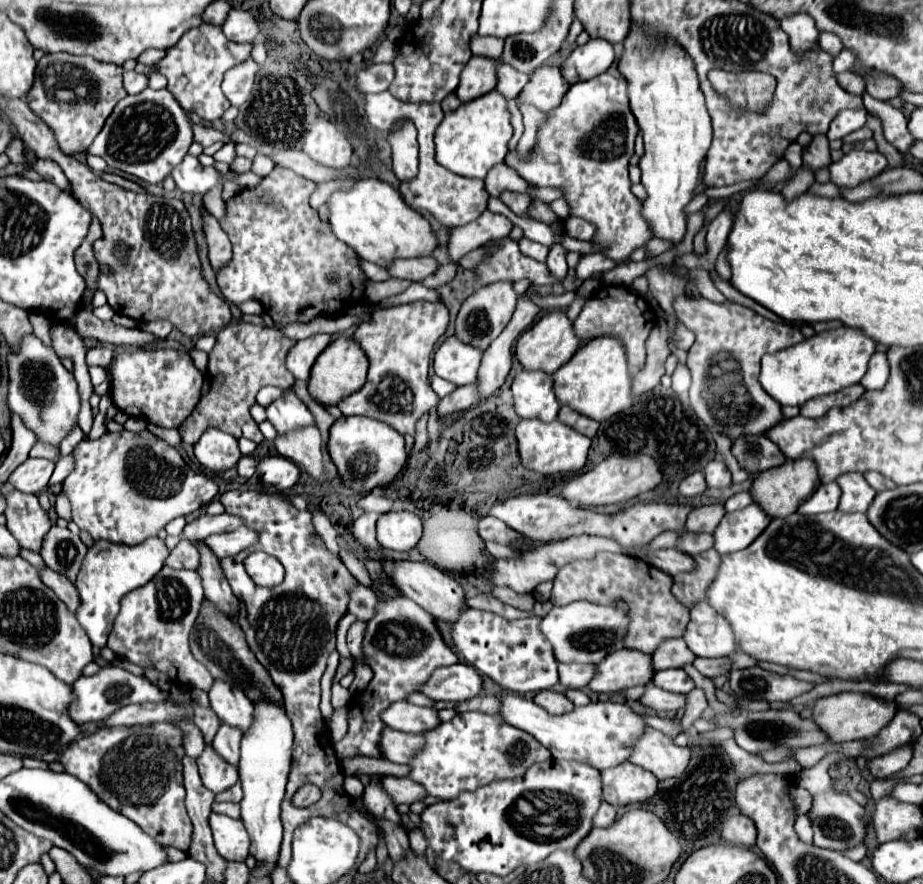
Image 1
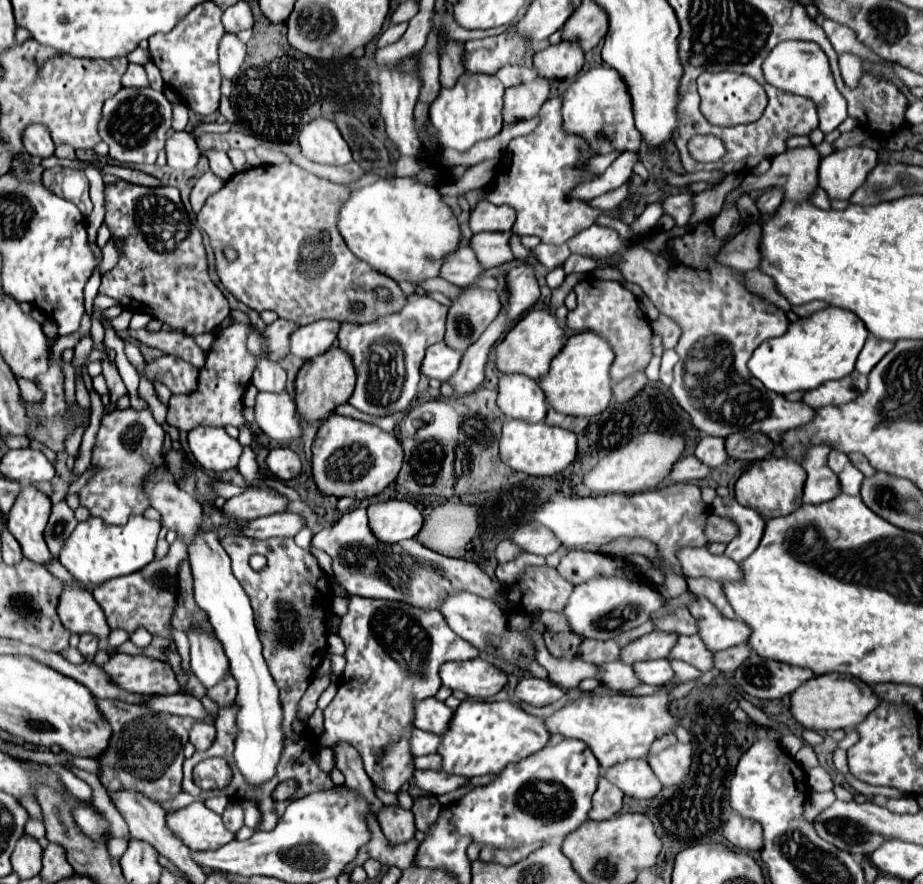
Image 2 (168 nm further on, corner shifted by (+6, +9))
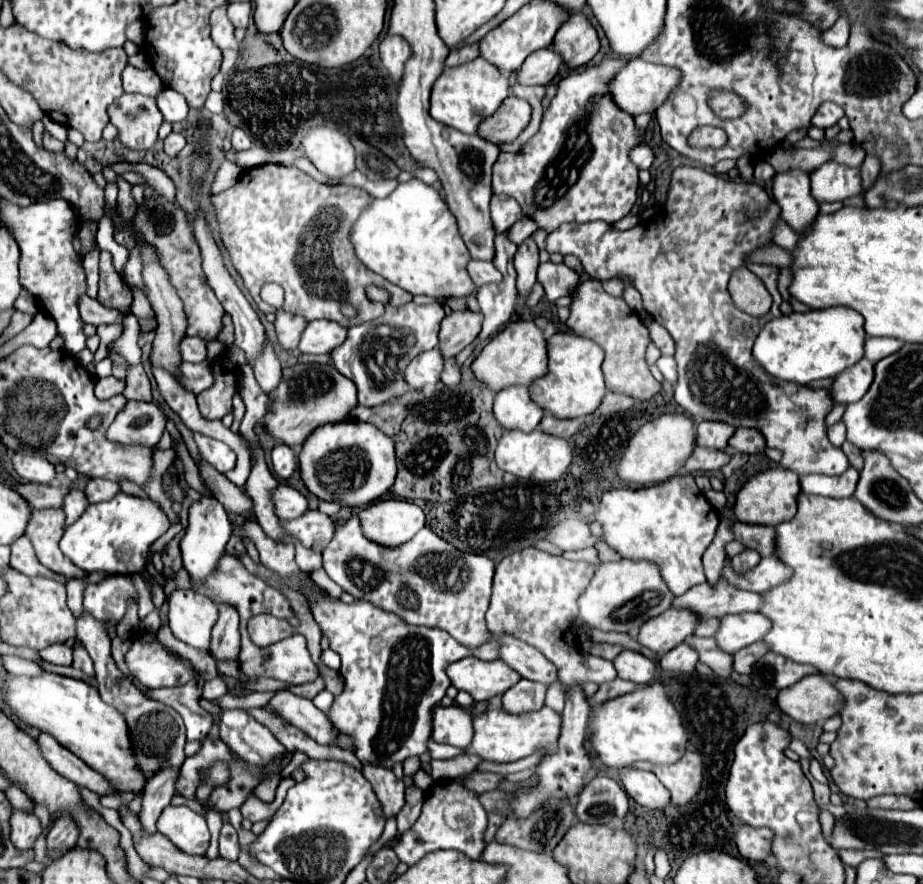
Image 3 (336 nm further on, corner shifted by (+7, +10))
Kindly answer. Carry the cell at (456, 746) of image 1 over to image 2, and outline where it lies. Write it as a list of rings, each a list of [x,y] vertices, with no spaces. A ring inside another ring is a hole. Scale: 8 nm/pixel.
[[[464,700],[452,718],[450,730],[442,736],[442,746],[438,754],[444,758],[442,770],[448,774],[462,776],[484,776],[500,774],[504,766],[520,762],[530,754],[544,748],[548,740],[548,730],[542,718],[524,712],[518,704],[504,702],[472,702]]]

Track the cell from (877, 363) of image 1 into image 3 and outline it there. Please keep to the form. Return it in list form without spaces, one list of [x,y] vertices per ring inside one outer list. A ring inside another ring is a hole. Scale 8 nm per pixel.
[[[867,337],[865,341],[865,359],[871,363],[881,361],[883,357],[895,353],[901,349],[901,341],[899,339],[891,339],[891,337]]]

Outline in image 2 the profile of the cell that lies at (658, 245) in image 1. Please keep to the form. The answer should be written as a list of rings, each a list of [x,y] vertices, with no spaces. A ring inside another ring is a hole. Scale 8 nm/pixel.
[[[676,194],[666,196],[662,200],[664,212],[676,220],[678,226],[686,226],[690,214],[692,214],[692,194]]]

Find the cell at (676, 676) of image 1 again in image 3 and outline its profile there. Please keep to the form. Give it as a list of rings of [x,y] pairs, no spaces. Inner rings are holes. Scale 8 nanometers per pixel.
[[[625,649],[613,661],[613,665],[621,679],[627,679],[627,681],[633,681],[639,685],[651,683],[655,679],[655,671],[657,671],[657,665],[651,659],[647,659],[645,655],[637,653],[637,651],[629,651],[629,649]]]

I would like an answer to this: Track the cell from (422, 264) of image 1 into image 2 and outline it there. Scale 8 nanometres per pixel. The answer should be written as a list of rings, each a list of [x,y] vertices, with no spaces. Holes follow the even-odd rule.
[[[462,246],[456,254],[450,254],[442,266],[442,278],[462,288],[470,286],[482,274],[484,268],[476,262],[476,254],[470,246]]]

